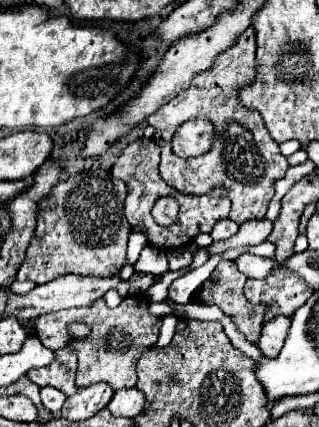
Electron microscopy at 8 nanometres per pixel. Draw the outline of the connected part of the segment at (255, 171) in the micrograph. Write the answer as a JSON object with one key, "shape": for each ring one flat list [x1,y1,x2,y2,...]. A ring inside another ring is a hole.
{"shape":[[246,29,232,47,222,51,210,69,194,75,188,89,178,93,178,97,170,99,166,105,162,105,156,113,148,117,148,123,156,129,154,141,162,147,162,161,160,161,160,175,162,179,182,191,182,193,194,193,194,195,206,195,214,191,216,187,224,189,226,197,232,201,230,219,238,225,250,219,264,219,268,203,274,195,274,181,278,181,286,169,290,167,286,157,280,153,278,143,270,137,268,129,264,127,264,121,258,113,244,109,236,95,236,83,250,83,256,73,254,63,256,43,254,43,254,31],[194,117,210,119,214,125,214,137,212,147,208,153,200,157,182,159,176,157,170,141,176,133,176,129]]}

